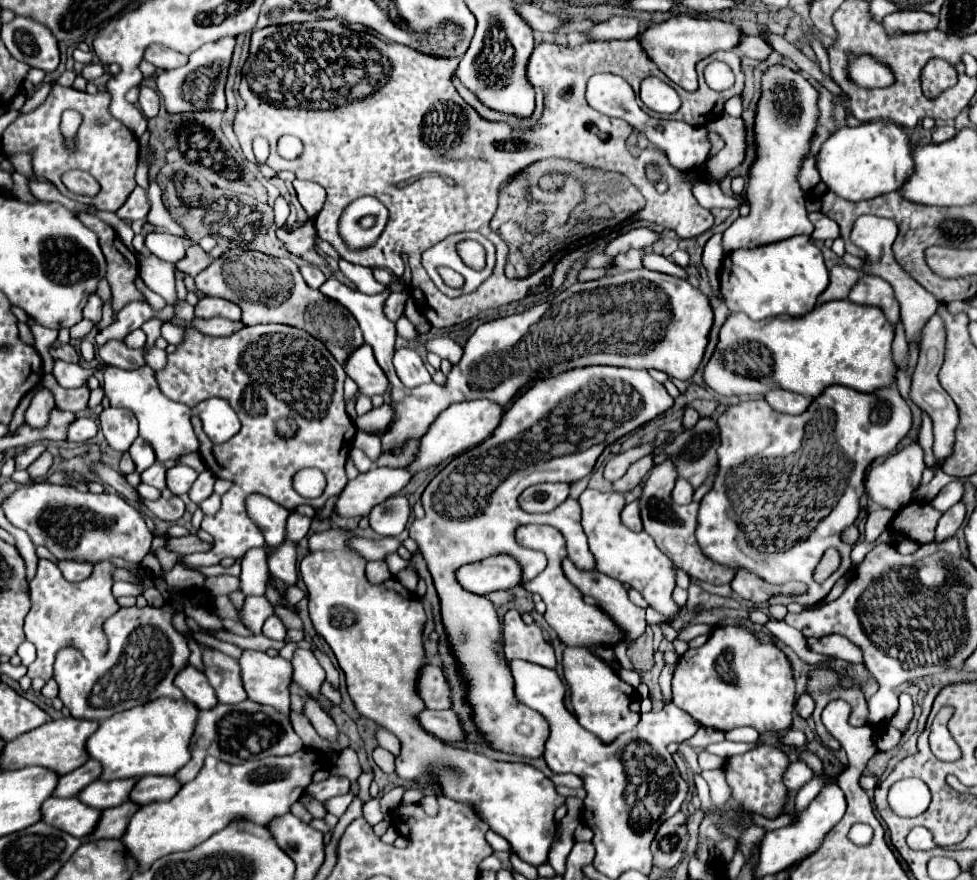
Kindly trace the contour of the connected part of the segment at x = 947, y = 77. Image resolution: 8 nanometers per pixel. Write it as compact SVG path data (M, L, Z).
M930 60L924 68L924 96L926 98L936 98L940 96L946 88L952 88L956 84L956 70L952 64L948 64L946 60Z

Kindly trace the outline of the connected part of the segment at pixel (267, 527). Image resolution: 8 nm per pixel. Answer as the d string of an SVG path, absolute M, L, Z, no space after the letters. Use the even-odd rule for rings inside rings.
M250 494L246 498L246 512L250 520L262 530L266 544L282 544L284 542L284 526L286 526L286 508L272 502L262 494Z

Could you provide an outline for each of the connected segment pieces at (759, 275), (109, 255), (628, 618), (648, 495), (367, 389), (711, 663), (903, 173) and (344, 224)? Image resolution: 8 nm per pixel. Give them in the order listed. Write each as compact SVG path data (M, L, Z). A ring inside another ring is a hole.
M794 236L758 248L738 248L724 258L720 272L726 306L732 312L748 314L752 320L782 314L804 316L816 306L816 300L826 290L826 284L828 270L820 248L812 244L810 236Z
M78 212L78 220L86 228L90 228L92 232L98 234L100 248L102 248L106 264L108 264L106 278L112 288L112 300L114 300L112 308L120 310L130 300L144 298L134 286L134 280L138 276L136 254L132 250L128 250L120 238L114 236L114 228L108 226L106 222L102 222L100 218L96 218L92 214L84 214L84 212Z
M566 558L562 560L564 576L586 596L592 596L618 624L618 628L624 632L626 640L636 640L646 630L644 620L644 608L632 604L628 600L628 592L622 582L602 574L602 572L580 572L574 568L574 564Z
M666 460L662 464L656 464L654 472L644 482L642 496L640 496L640 518L642 518L644 530L652 536L656 546L670 560L674 560L674 564L678 568L682 568L690 578L696 578L700 582L708 582L709 580L715 585L730 584L734 578L734 572L730 568L726 568L726 566L720 566L719 564L714 564L712 560L706 560L706 556L702 556L700 548L698 548L698 542L694 538L698 504L686 504L686 506L674 504L672 496L670 496L674 484L676 484L674 464L670 464L670 460ZM714 578L717 578L715 582L713 581Z
M362 344L346 358L344 370L358 384L358 390L364 396L384 394L384 390L388 388L388 378L374 360L372 348L368 344Z
M720 626L712 632L704 646L690 648L684 656L680 656L672 678L672 694L674 704L680 710L688 712L702 726L710 726L722 732L738 726L754 726L760 734L768 730L790 728L792 708L796 700L792 666L786 654L782 650L768 650L768 644L760 644L752 634L736 626Z
M866 122L838 128L816 154L816 168L830 192L858 202L898 190L912 170L910 142L906 132L892 122Z
M362 196L344 208L344 212L338 220L338 234L350 250L364 250L380 238L386 222L388 222L386 206L382 202L378 202L378 198L374 198L374 196ZM366 214L376 216L376 226L370 230L362 230L358 226L358 220Z

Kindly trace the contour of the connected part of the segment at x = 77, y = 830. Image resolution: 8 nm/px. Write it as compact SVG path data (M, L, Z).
M76 796L74 798L48 798L42 804L42 822L68 832L70 836L82 838L86 832L94 830L98 816L102 810L90 808L82 804Z

